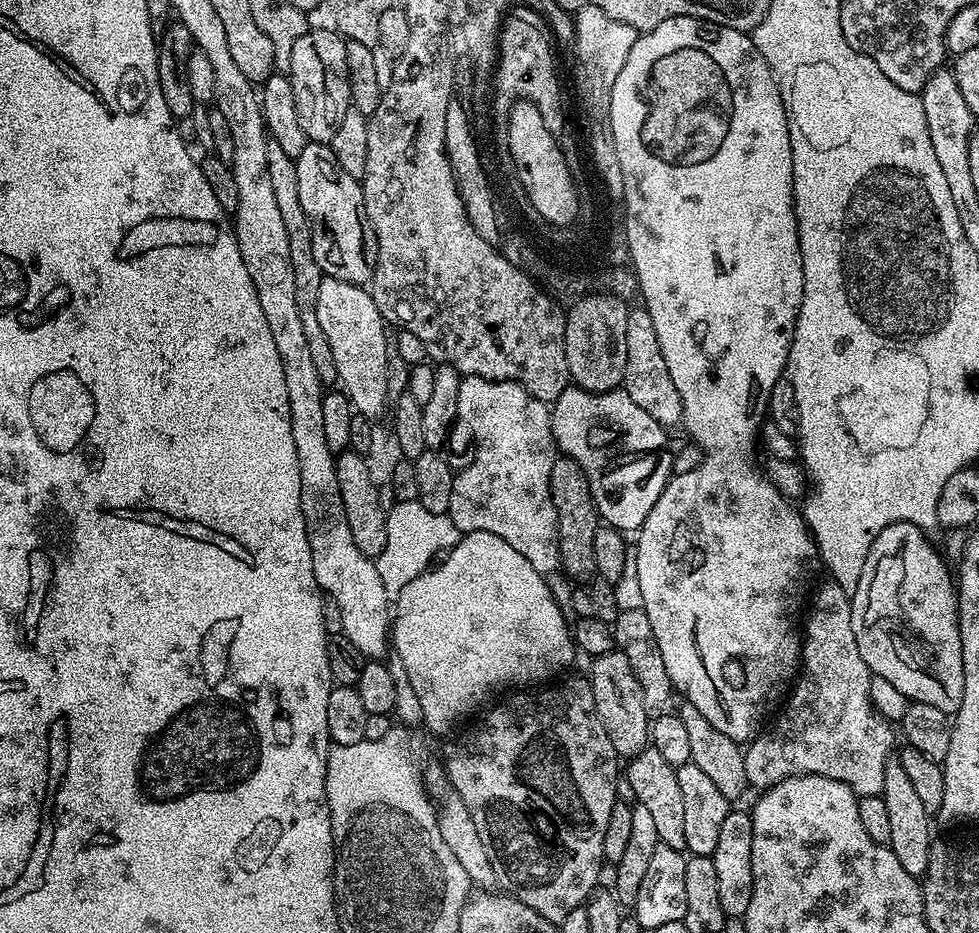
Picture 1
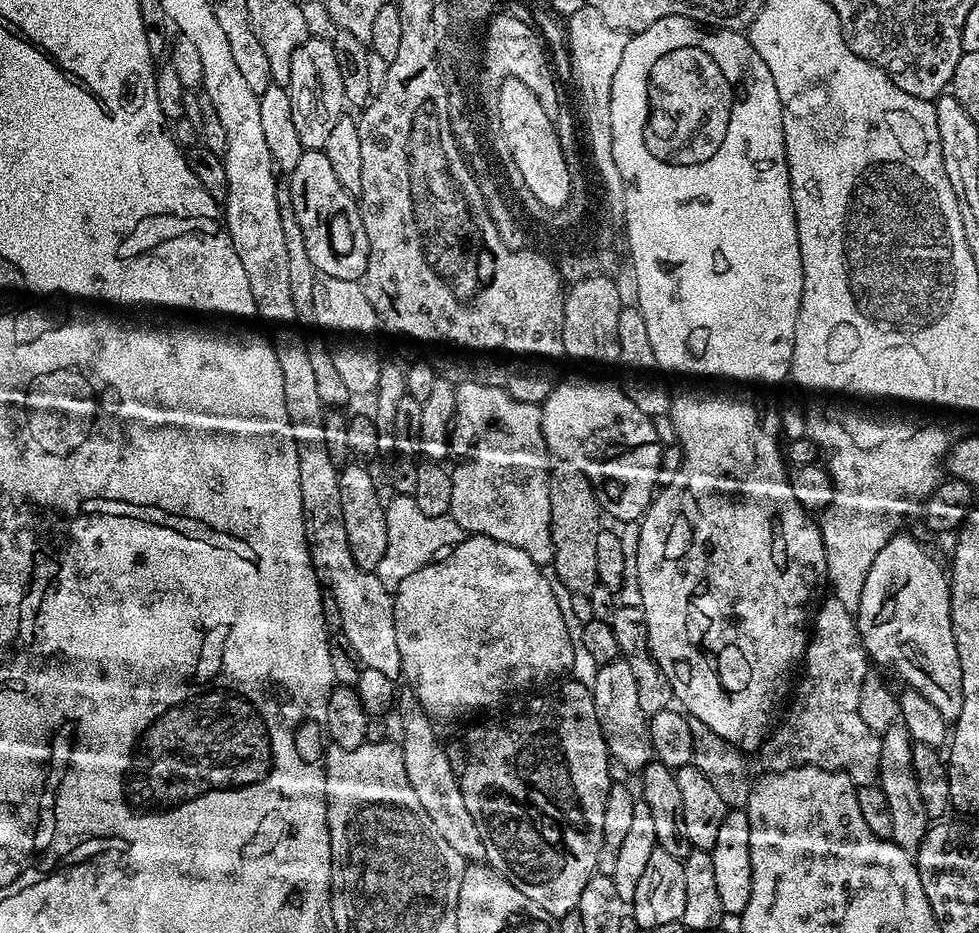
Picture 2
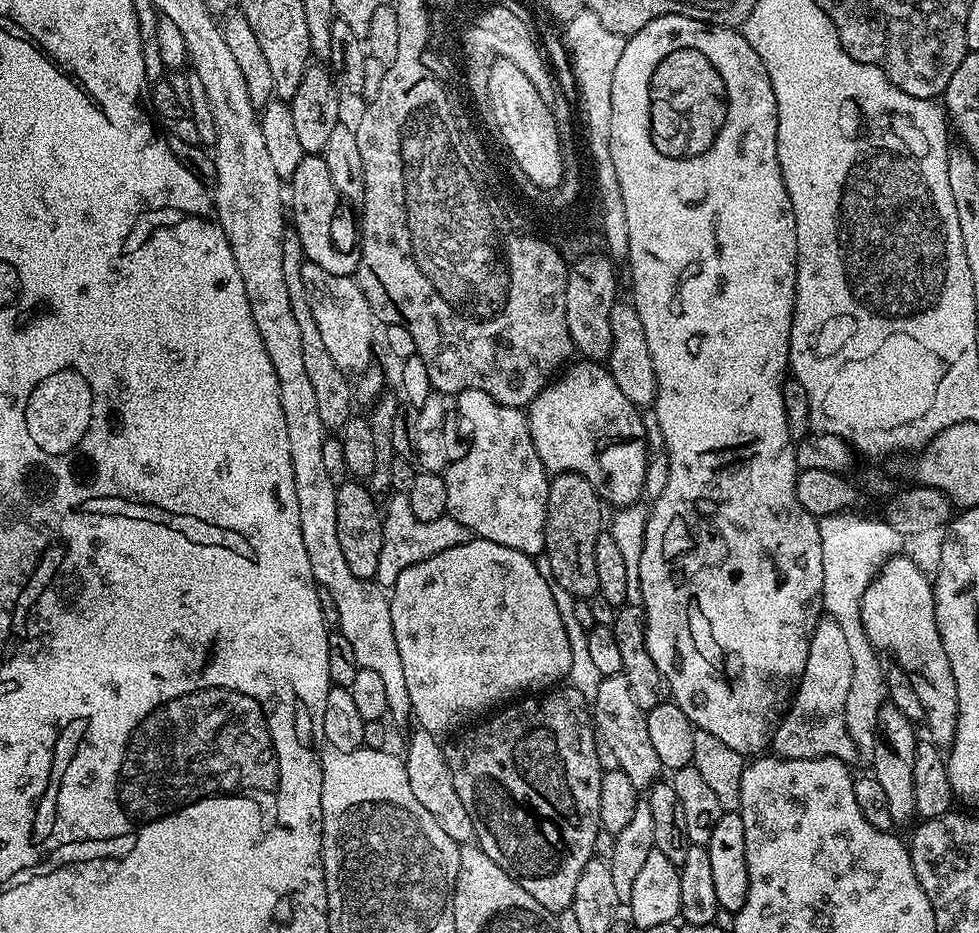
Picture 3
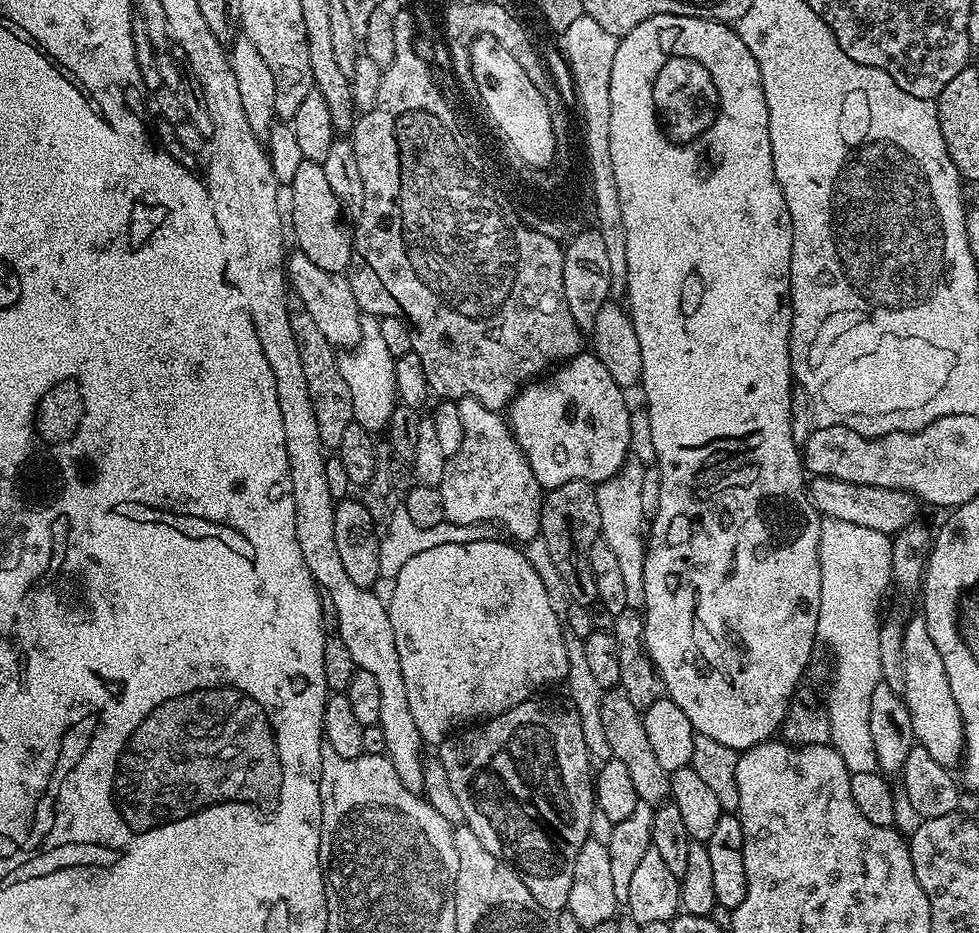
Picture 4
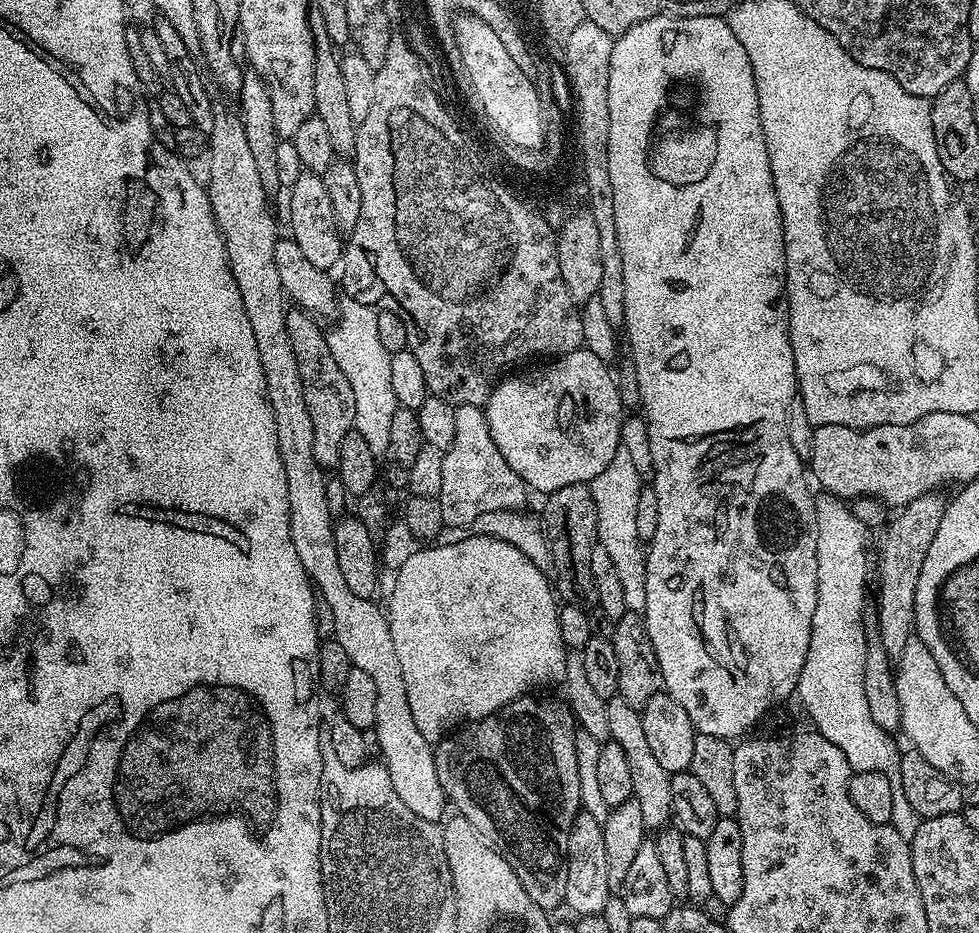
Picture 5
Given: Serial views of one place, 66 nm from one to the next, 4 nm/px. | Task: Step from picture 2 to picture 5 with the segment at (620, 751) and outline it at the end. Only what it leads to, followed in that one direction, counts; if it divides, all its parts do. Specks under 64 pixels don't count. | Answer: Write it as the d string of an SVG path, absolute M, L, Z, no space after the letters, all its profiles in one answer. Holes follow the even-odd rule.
M617 694L607 701L607 725L610 726L611 743L622 746L626 753L626 763L630 765L630 778L634 781L632 799L642 806L642 822L645 829L659 830L673 819L672 803L670 802L670 782L671 775L662 770L660 763L654 758L654 753L650 750L648 739L642 731L641 709L630 706Z

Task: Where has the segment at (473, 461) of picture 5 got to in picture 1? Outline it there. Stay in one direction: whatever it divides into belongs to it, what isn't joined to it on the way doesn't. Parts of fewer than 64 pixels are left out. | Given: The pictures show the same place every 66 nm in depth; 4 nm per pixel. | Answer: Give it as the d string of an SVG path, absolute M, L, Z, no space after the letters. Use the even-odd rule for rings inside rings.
M481 376L463 377L458 386L456 415L470 426L476 442L474 462L459 469L453 478L448 516L462 534L485 532L510 542L534 570L552 574L560 568L558 550L558 518L550 494L550 470L554 466L558 449L552 433L552 413L545 401L534 398L521 384L512 380L491 380Z

